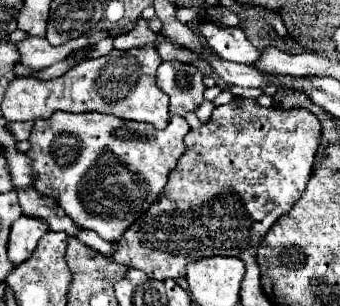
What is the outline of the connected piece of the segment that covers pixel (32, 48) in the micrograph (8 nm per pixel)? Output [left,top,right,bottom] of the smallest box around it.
[18,31,106,68]

